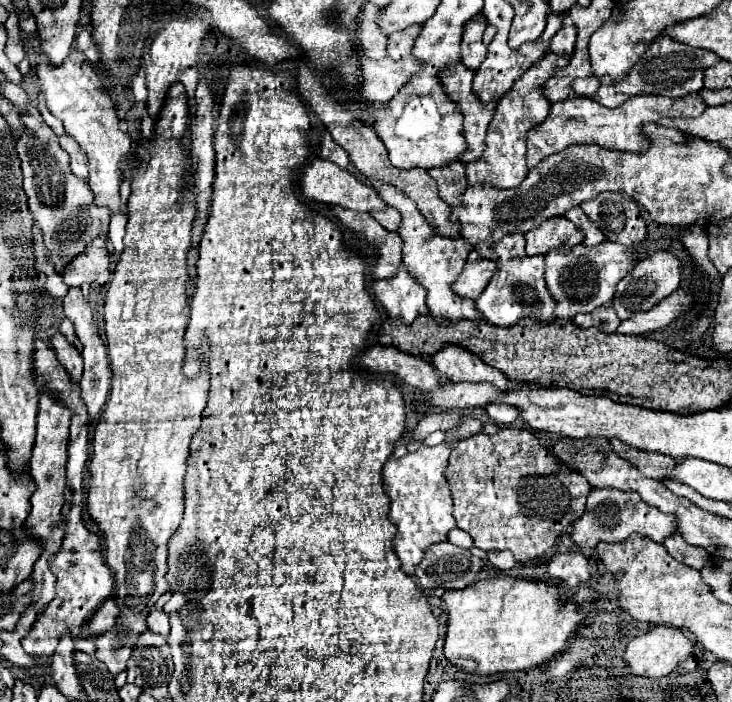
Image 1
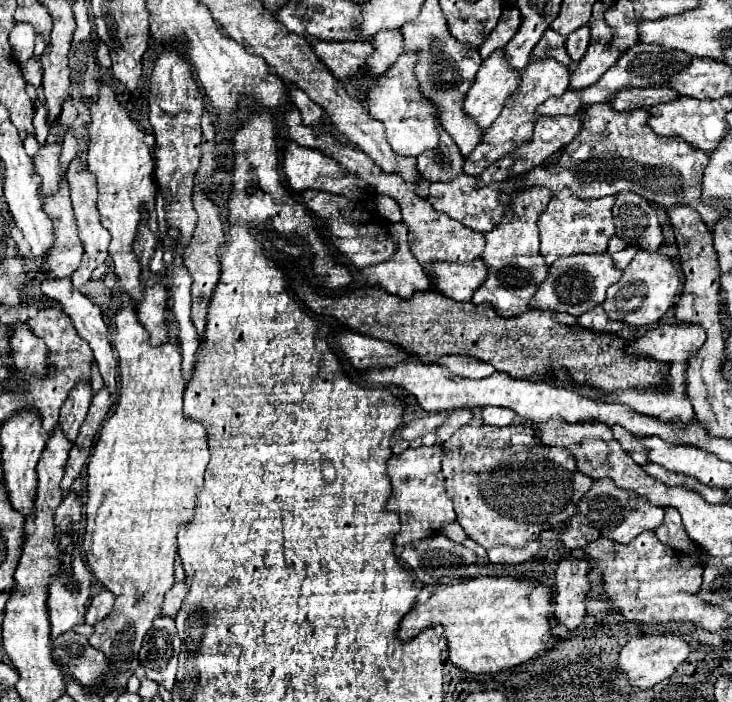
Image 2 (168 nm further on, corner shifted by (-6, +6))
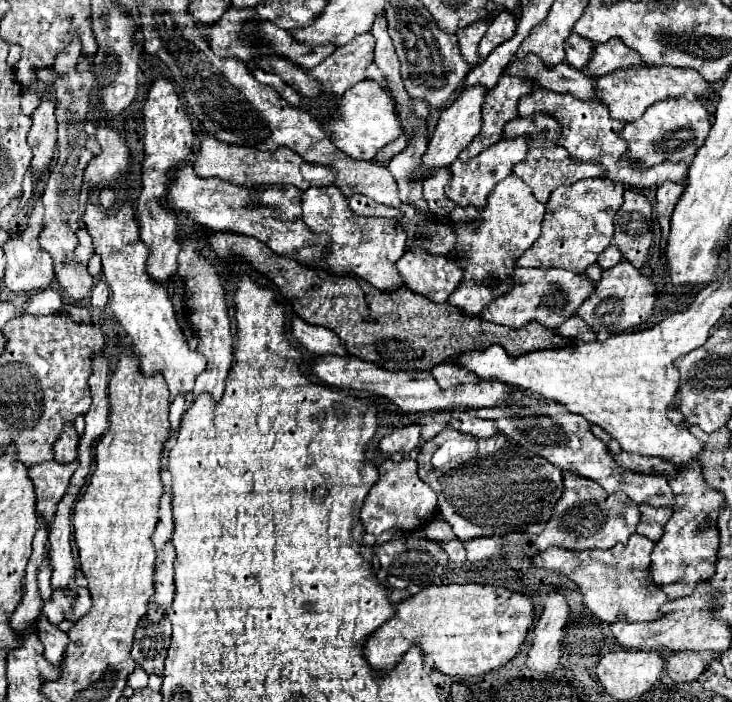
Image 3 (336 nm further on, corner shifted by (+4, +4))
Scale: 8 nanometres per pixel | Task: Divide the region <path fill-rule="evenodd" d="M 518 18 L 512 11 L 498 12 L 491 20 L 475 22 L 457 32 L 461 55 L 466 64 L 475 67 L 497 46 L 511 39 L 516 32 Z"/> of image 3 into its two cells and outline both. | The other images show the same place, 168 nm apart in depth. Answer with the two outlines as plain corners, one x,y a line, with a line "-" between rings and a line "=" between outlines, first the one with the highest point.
503,10
491,18
485,35
478,44
480,61
487,58
497,46
511,39
516,32
518,18
512,11
=
490,20
475,22
456,34
461,47
461,55
470,67
475,67
480,63
478,44
480,44
481,38
485,35
488,24
490,24

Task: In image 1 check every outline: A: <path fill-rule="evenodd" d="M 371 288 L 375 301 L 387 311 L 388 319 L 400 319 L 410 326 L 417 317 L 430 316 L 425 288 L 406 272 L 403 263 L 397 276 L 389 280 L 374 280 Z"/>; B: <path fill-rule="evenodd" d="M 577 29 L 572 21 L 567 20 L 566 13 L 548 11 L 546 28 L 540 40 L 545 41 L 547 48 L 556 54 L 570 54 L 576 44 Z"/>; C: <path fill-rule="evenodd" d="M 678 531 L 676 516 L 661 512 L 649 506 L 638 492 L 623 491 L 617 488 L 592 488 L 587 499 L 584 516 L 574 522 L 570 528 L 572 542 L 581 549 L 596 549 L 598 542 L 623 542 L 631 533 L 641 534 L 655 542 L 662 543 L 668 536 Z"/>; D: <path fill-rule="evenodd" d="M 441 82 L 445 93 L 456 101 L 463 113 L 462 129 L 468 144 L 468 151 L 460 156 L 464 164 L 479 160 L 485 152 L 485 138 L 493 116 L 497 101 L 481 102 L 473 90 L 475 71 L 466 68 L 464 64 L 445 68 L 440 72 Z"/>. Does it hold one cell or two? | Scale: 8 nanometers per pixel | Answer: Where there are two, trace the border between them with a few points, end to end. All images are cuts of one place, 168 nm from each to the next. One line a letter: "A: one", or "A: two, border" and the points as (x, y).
A: one
B: two, border (566, 19), (556, 32), (547, 44)
C: one
D: one

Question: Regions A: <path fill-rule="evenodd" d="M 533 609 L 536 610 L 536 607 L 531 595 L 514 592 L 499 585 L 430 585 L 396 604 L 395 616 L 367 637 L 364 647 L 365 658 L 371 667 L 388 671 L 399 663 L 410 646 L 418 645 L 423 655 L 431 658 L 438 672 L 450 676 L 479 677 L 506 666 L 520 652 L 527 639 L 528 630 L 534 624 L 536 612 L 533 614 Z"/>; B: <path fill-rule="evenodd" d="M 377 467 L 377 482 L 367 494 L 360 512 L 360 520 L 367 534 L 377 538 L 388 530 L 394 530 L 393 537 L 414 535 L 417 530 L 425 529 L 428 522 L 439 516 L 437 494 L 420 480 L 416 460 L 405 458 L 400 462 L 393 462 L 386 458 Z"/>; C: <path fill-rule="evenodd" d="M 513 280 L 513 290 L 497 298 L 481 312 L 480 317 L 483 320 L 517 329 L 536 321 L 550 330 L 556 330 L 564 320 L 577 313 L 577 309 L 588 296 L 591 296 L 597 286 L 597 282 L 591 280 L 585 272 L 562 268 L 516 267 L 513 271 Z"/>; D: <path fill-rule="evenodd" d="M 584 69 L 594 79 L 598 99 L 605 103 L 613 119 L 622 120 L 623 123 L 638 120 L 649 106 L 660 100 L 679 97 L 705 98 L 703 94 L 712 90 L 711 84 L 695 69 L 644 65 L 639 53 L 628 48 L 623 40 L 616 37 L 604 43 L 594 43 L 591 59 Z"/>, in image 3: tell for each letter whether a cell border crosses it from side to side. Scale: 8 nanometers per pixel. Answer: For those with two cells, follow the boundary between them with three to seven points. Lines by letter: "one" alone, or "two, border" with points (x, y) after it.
A: one
B: one
C: one
D: two, border (642, 64), (619, 68), (605, 75), (593, 78)

